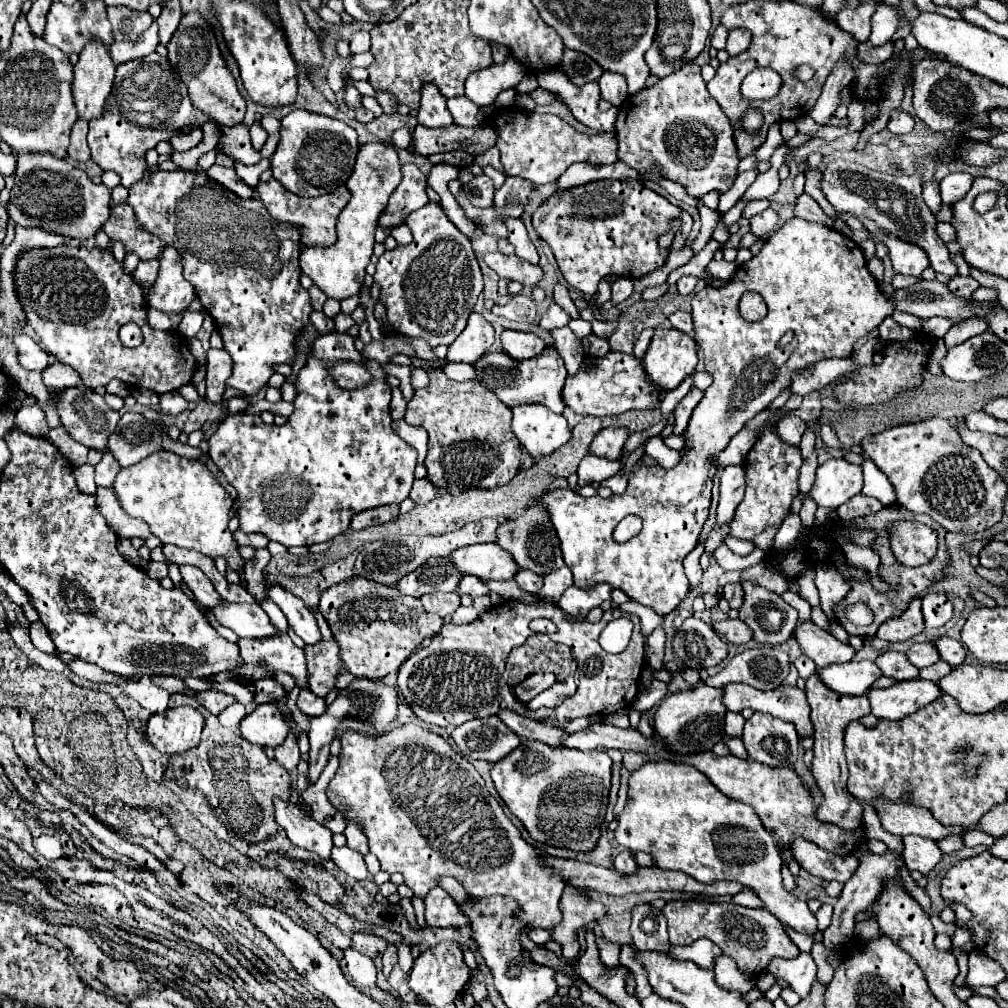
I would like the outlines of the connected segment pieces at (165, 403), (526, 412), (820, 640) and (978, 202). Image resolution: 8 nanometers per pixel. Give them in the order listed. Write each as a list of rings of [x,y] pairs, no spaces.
[[[168,392],[160,396],[160,406],[168,414],[180,414],[182,410],[188,408],[188,402],[178,392]]]
[[[540,404],[512,408],[512,414],[512,432],[532,458],[548,456],[570,440],[570,426],[566,418]]]
[[[812,620],[800,622],[794,632],[802,652],[814,660],[818,668],[824,668],[824,664],[838,664],[838,662],[850,662],[856,650],[840,640],[836,640],[830,632],[824,632],[818,628]]]
[[[985,192],[979,194],[974,201],[973,208],[976,212],[984,214],[989,211],[995,205],[998,199],[998,193],[996,192]]]

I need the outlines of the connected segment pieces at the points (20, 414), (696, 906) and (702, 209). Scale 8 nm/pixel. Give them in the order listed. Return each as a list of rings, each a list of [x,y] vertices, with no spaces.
[[[38,404],[32,406],[22,406],[16,410],[16,418],[14,418],[14,426],[30,436],[46,436],[48,434],[48,424],[46,424],[46,416],[44,410]]]
[[[676,900],[676,902],[668,902],[664,906],[664,916],[668,920],[668,934],[670,934],[670,944],[690,944],[698,938],[710,938],[716,946],[722,948],[722,952],[726,956],[730,956],[740,972],[744,972],[746,976],[750,976],[750,972],[756,972],[756,976],[764,974],[770,966],[770,960],[772,958],[794,958],[800,954],[798,946],[790,940],[790,936],[786,934],[784,926],[780,920],[776,920],[766,908],[744,908],[744,906],[736,906],[736,904],[728,904],[728,902],[720,902],[720,904],[714,904],[714,902],[694,902],[694,900]]]
[[[700,198],[698,201],[698,211],[701,219],[701,229],[697,238],[691,243],[692,249],[694,252],[698,253],[711,238],[712,230],[716,226],[716,222],[719,218],[719,212],[717,210],[712,210],[709,207],[705,206]]]

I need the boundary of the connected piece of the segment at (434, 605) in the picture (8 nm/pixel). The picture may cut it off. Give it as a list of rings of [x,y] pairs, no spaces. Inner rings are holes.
[[[432,592],[432,594],[426,594],[420,598],[422,600],[422,606],[426,612],[432,612],[432,614],[438,614],[440,618],[446,618],[450,616],[458,606],[460,606],[460,596],[456,592]]]

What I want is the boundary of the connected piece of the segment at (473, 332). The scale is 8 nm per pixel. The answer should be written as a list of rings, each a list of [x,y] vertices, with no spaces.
[[[472,312],[464,332],[454,340],[452,346],[448,346],[446,358],[448,362],[474,362],[488,352],[492,342],[494,342],[492,324],[484,320],[480,314]]]

